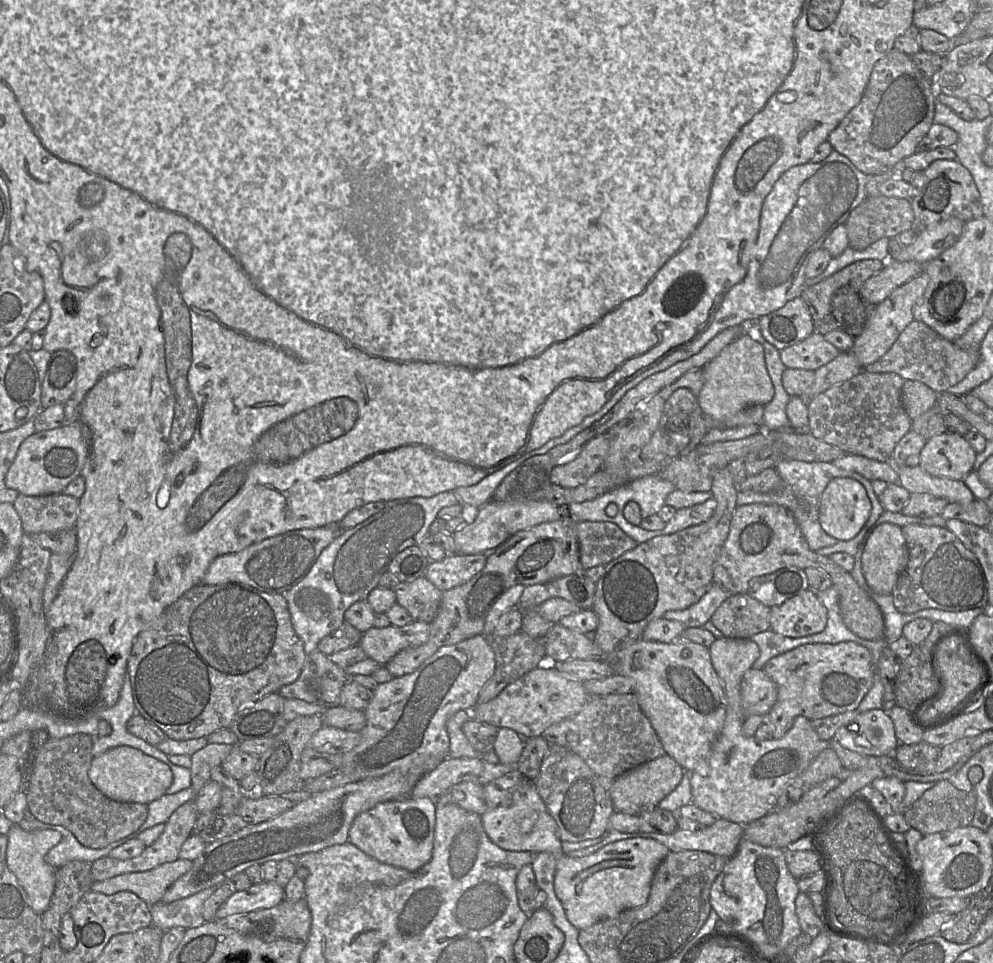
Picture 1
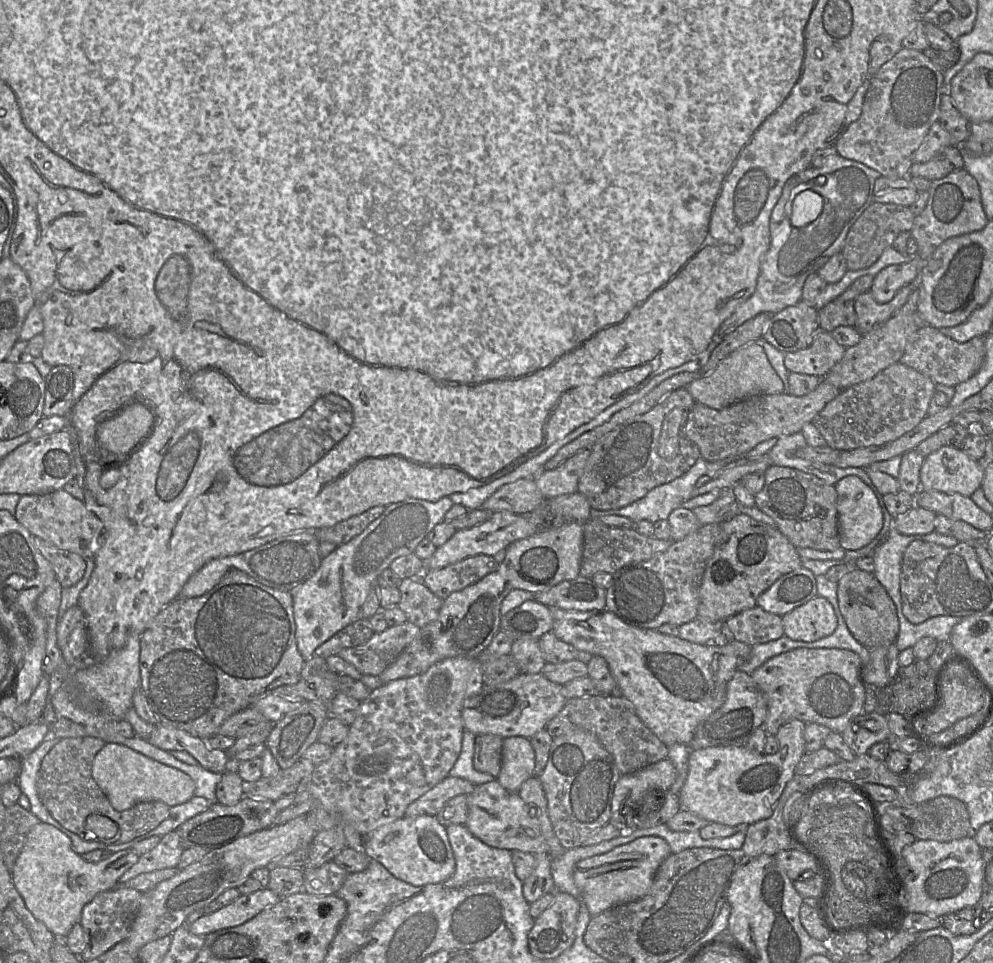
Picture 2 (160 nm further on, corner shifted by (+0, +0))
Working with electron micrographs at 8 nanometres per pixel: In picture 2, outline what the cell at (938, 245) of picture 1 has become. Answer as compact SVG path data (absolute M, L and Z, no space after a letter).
M915 255L911 261L894 264L882 269L873 280L871 293L876 302L890 302L898 290L911 284L925 266L926 260Z

